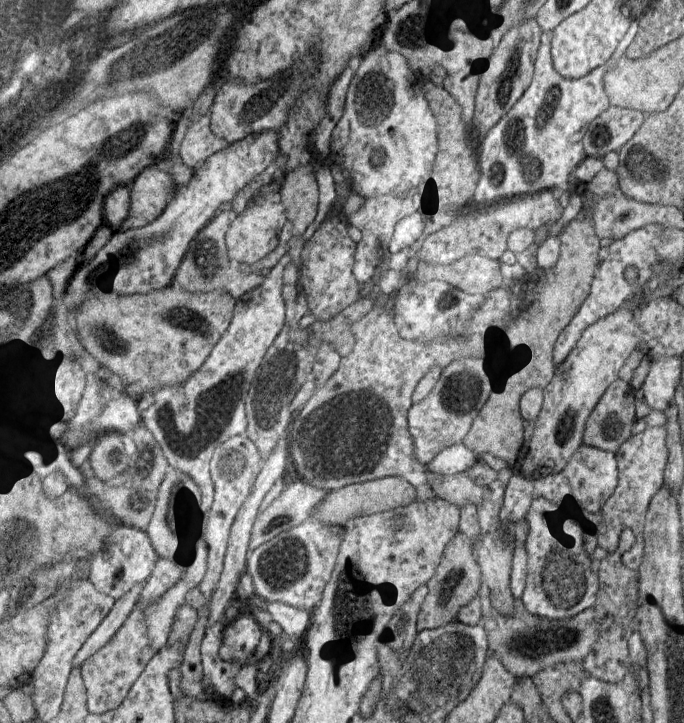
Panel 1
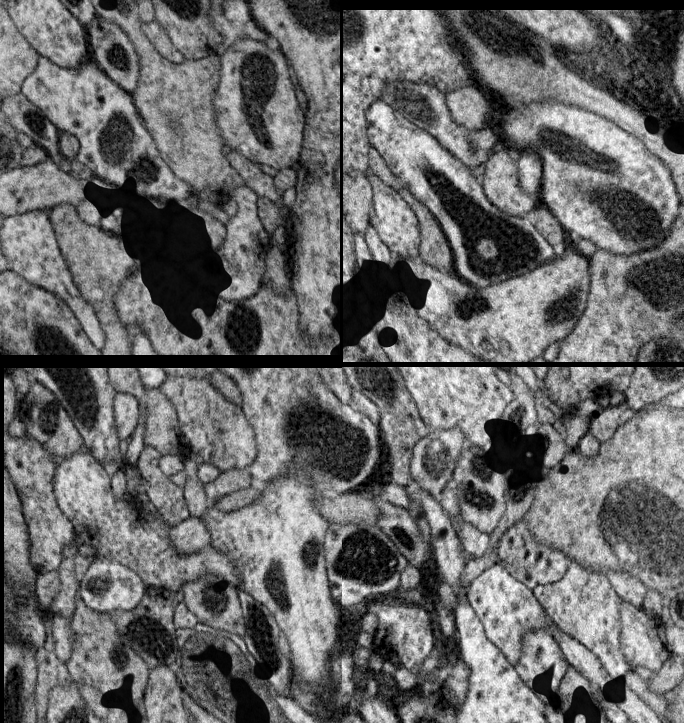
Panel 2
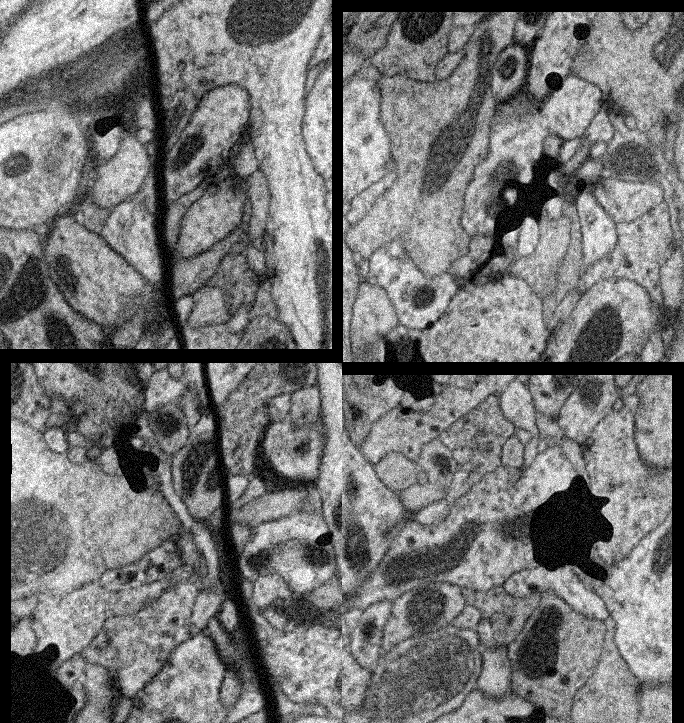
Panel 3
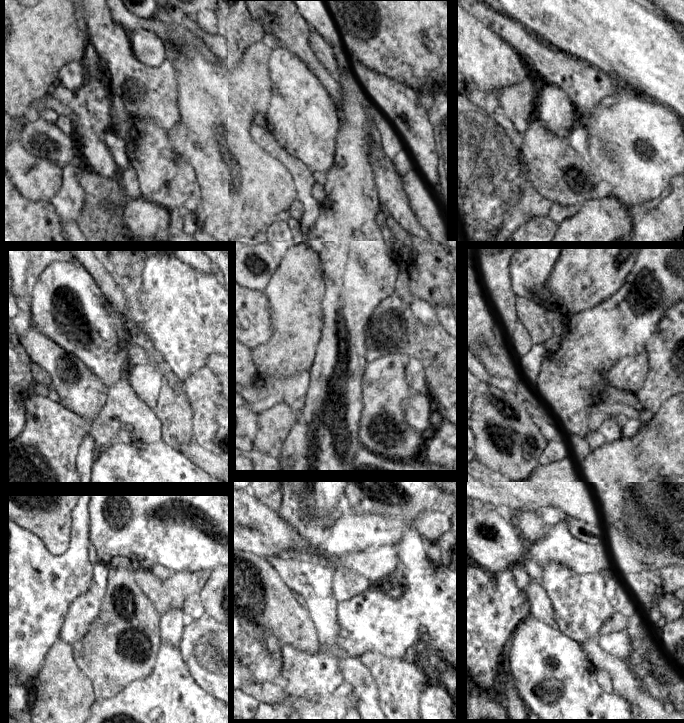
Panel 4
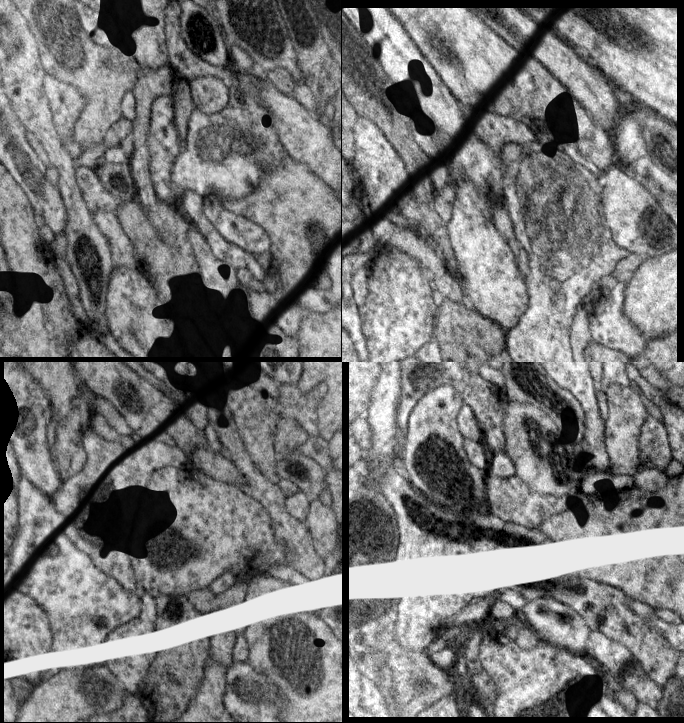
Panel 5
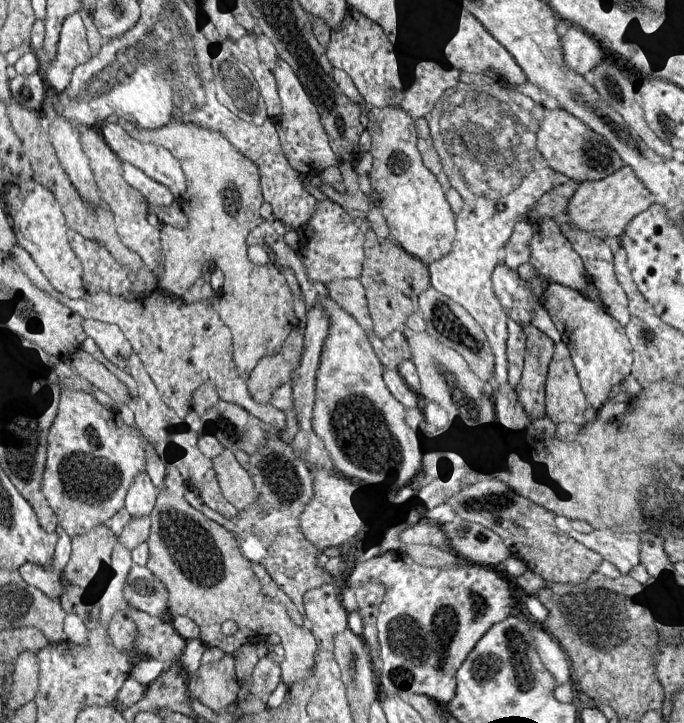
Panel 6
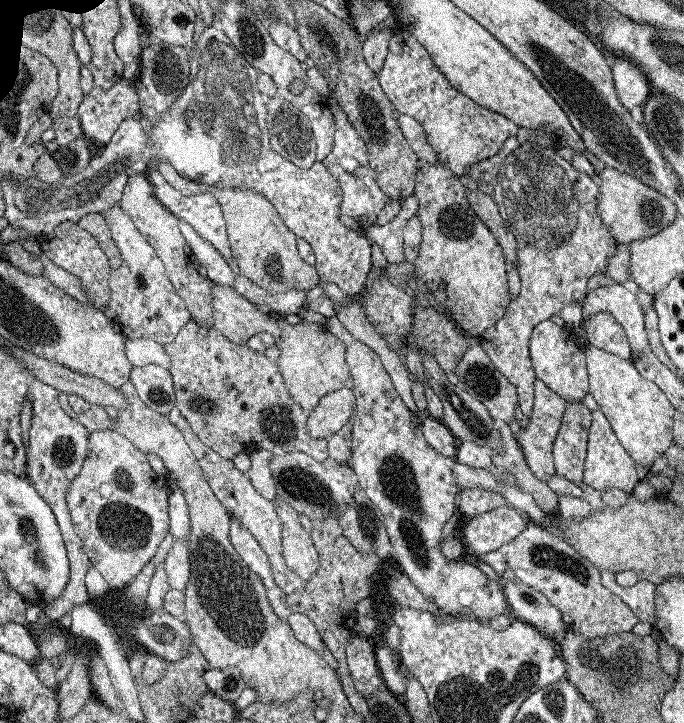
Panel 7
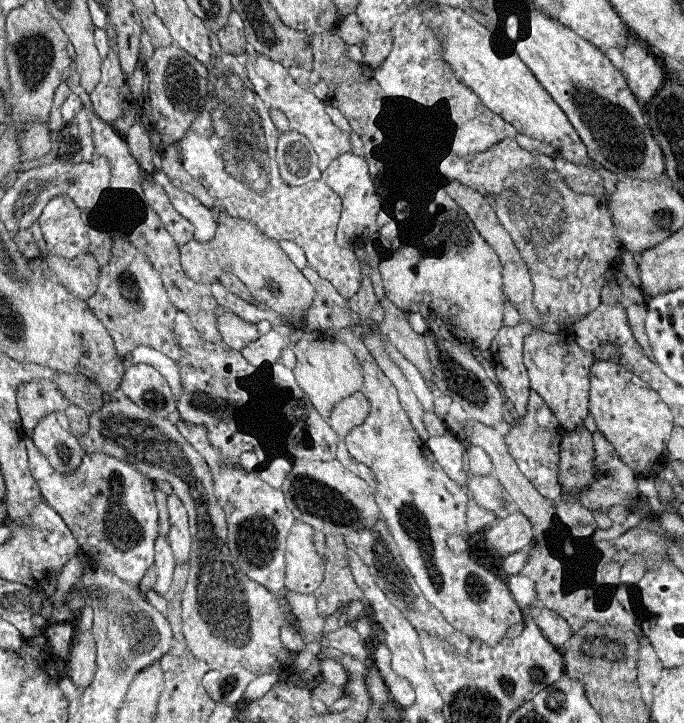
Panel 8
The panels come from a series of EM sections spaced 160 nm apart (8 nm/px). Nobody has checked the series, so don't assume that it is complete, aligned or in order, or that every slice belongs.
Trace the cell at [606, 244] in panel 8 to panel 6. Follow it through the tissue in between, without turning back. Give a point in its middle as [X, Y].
[483, 134]

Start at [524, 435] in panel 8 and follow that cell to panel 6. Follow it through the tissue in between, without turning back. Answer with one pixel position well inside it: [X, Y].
[516, 346]

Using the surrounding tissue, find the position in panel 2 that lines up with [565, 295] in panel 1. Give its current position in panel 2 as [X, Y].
[78, 272]

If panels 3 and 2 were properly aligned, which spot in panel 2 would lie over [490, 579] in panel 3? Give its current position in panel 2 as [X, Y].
[161, 586]

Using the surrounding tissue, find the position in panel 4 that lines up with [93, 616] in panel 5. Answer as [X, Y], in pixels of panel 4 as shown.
[50, 601]

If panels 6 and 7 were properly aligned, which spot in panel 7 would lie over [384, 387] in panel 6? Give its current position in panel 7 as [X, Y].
[417, 434]

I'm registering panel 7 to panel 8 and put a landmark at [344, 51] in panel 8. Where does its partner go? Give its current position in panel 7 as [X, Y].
[343, 34]

